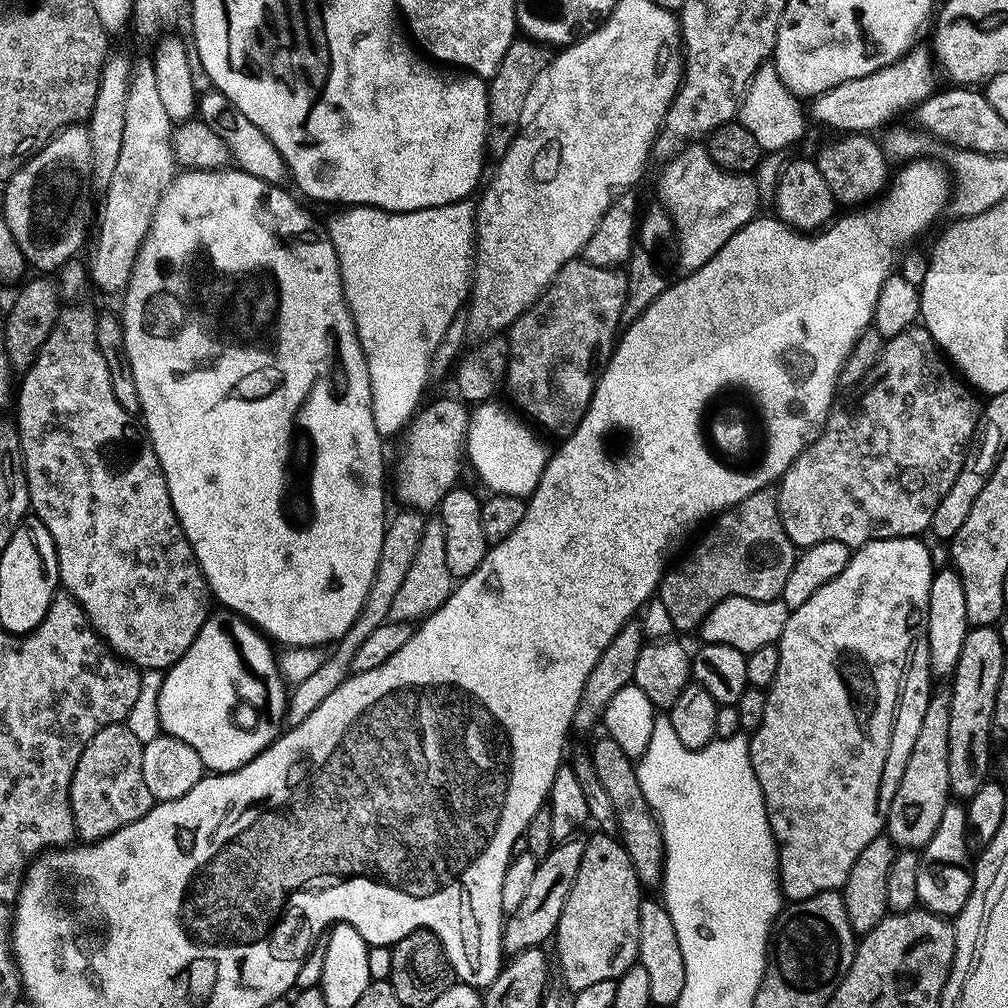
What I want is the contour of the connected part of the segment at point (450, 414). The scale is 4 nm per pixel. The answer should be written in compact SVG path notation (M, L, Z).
M459 398L440 400L436 408L429 412L419 411L412 417L406 432L408 445L396 472L396 496L405 509L428 514L431 508L432 511L439 509L440 500L446 498L451 488L457 487L460 463L463 465L466 460L464 443L468 440L468 408L469 405Z

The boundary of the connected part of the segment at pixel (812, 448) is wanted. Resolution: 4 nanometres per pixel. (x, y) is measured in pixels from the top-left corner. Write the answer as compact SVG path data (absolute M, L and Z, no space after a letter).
M913 326L902 330L902 334L887 337L878 362L874 362L874 370L870 370L870 374L866 374L866 378L862 378L860 384L847 394L841 395L833 403L828 420L824 424L824 429L818 434L818 438L802 449L798 458L794 458L792 465L787 468L778 481L780 492L775 493L776 505L780 511L780 521L790 542L795 544L797 549L803 550L818 542L833 540L842 542L848 545L849 549L855 550L862 547L863 544L869 544L875 540L902 538L903 536L919 537L924 534L920 532L927 533L932 527L934 510L938 506L938 502L942 502L942 498L946 498L946 490L950 490L950 486L954 486L954 478L958 478L958 474L965 468L964 455L968 452L968 443L974 440L982 423L982 404L981 401L976 401L975 395L977 396L977 393L957 375L953 365L936 347L934 338L928 333L927 328Z

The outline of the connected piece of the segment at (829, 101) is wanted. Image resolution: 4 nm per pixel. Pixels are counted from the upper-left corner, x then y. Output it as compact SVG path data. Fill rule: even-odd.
M918 44L909 49L902 59L880 68L874 74L842 82L815 97L811 101L811 119L833 128L836 134L874 132L874 129L898 115L900 110L910 110L933 94L936 88L933 72L935 74L936 68L931 51L925 45Z

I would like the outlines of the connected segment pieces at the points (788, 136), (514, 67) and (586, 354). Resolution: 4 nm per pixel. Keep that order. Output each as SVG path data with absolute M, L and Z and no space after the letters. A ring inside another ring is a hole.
M773 61L760 65L748 85L737 113L738 122L754 134L754 140L761 151L774 154L782 152L787 145L796 143L806 130L806 114L802 112L801 101L793 96L782 82Z
M527 38L512 41L510 50L506 50L506 58L498 66L496 73L487 81L488 85L488 143L487 151L499 158L514 142L516 133L522 127L522 121L529 107L528 95L536 84L536 79L545 75L550 63L550 52L545 45ZM528 104L528 105L527 105ZM524 107L525 112L524 112Z
M582 258L566 262L552 284L507 329L508 375L506 392L529 421L537 420L559 438L567 438L586 414L596 389L594 372L603 372L621 331L622 310L627 300L627 278L615 268L594 266Z

